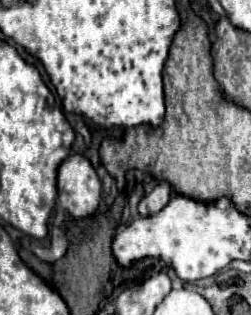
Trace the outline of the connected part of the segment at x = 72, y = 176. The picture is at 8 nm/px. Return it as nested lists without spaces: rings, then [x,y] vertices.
[[[68,155],[58,169],[58,203],[76,219],[98,209],[102,183],[92,163],[80,155]]]

